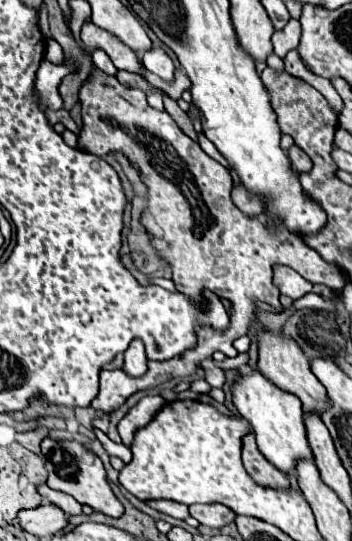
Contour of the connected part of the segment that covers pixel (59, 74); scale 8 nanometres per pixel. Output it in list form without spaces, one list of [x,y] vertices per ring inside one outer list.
[[[44,60],[36,72],[36,80],[34,80],[34,94],[38,96],[38,104],[46,104],[52,110],[60,110],[62,108],[62,100],[58,96],[58,86],[62,82],[62,78],[70,72],[70,68],[66,64],[74,64],[70,60],[66,60],[64,64],[52,64],[48,60]]]

